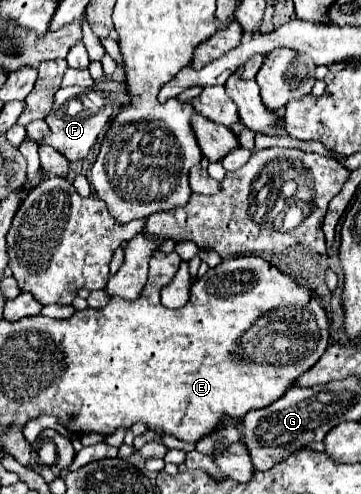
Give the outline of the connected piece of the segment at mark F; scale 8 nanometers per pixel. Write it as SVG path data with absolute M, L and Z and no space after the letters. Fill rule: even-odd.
M101 80L89 90L83 90L79 86L75 88L61 88L55 94L55 104L51 114L45 118L45 122L51 128L51 134L45 136L41 142L51 144L55 150L59 150L69 162L81 160L87 156L89 148L95 144L97 136L111 124L115 114L123 110L131 102L131 94L127 94L127 84L125 82L115 82L115 80Z

